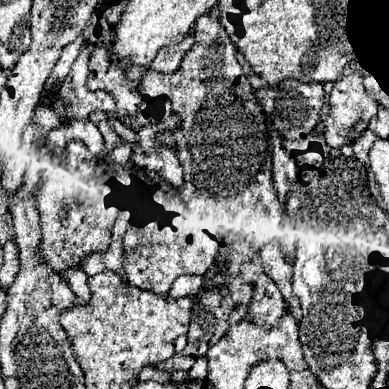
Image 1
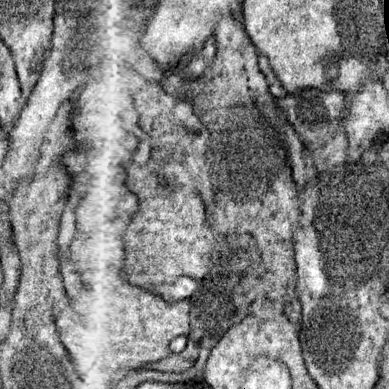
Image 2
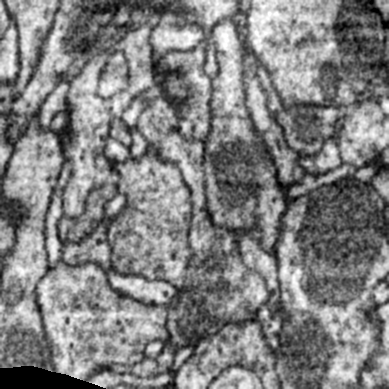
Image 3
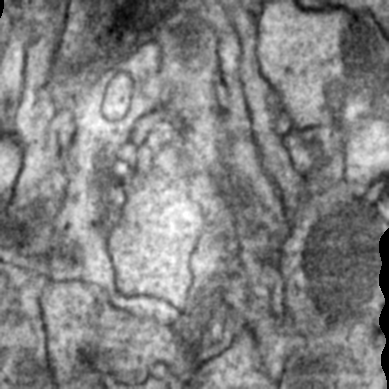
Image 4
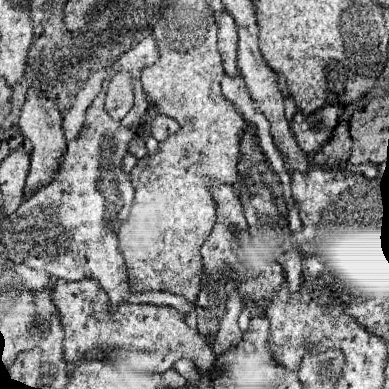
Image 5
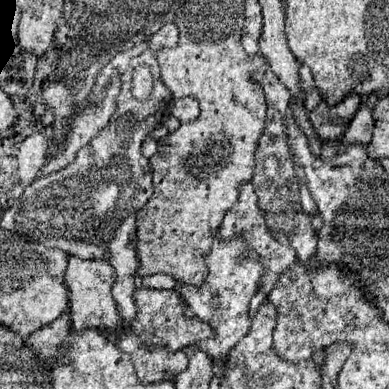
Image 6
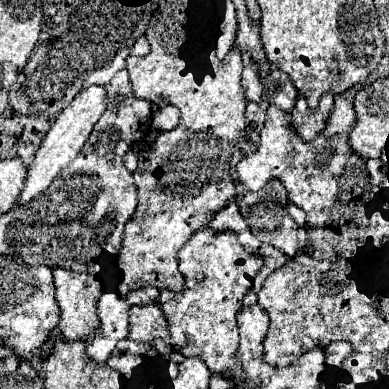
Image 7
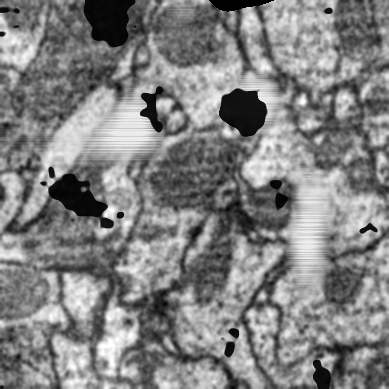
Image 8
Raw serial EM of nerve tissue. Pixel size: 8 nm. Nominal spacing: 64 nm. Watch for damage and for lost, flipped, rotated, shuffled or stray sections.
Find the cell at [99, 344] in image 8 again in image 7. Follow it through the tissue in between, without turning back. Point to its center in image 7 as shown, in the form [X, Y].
[78, 223]

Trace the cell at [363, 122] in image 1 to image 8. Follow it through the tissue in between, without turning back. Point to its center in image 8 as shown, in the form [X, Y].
[388, 96]

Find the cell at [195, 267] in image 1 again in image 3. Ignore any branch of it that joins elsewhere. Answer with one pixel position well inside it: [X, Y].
[150, 238]

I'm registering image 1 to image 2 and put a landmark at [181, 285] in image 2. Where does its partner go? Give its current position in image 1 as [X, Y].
[180, 283]

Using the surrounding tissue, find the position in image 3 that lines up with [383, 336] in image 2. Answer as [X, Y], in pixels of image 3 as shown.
[358, 359]

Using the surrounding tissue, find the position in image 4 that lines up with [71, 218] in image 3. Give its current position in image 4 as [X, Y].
[75, 238]

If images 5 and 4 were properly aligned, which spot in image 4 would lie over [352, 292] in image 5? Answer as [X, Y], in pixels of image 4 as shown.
[338, 308]

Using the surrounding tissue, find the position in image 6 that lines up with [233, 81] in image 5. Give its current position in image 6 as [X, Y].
[256, 72]

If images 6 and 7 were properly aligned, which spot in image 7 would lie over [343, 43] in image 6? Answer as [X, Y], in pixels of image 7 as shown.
[318, 48]

